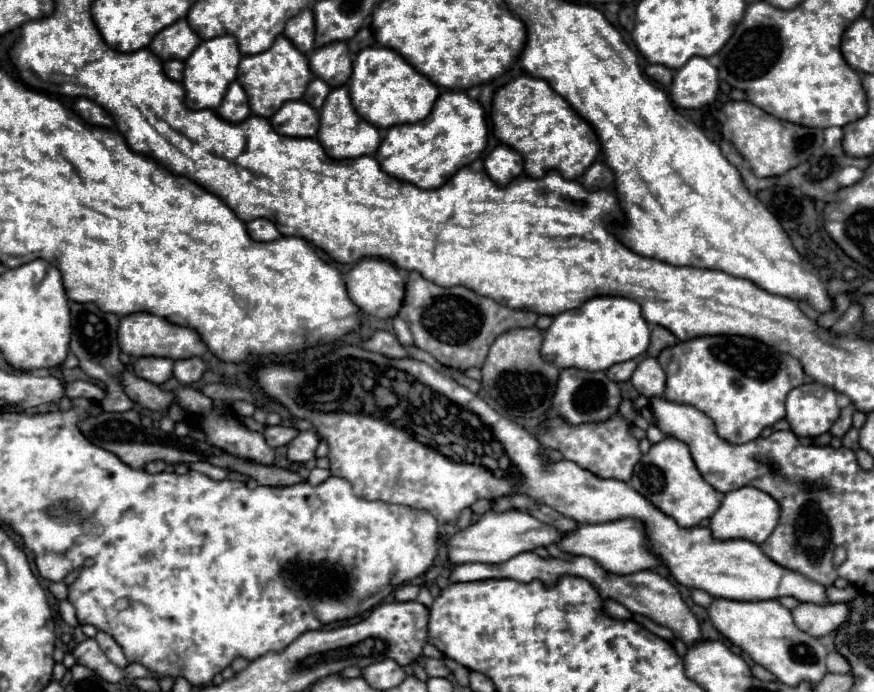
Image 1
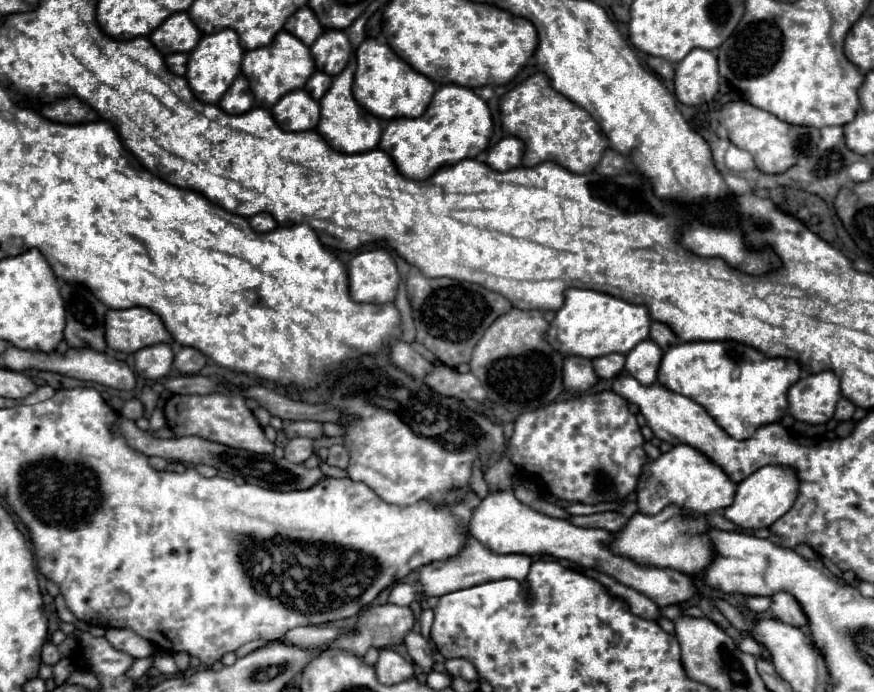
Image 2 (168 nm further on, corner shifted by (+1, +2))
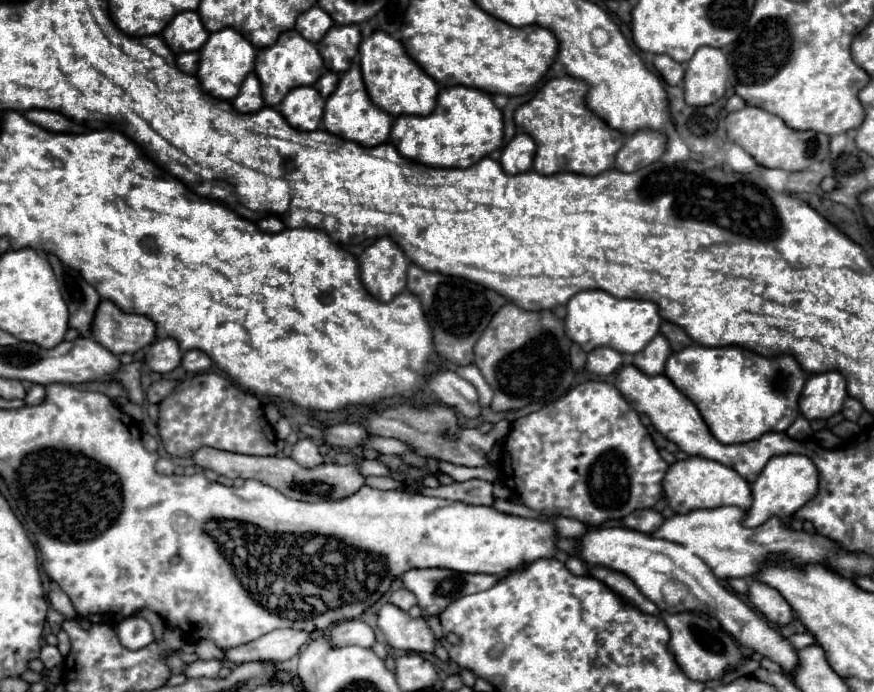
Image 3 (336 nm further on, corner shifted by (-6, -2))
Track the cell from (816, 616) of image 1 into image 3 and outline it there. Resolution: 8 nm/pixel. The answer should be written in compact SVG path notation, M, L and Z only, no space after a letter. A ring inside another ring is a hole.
M755 580L749 588L749 600L769 622L777 626L787 626L793 620L793 610L787 600L767 584Z

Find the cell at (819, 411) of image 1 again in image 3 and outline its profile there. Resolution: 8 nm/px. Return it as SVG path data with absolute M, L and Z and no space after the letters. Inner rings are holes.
M839 372L813 374L799 398L799 410L807 420L827 420L841 412L847 396L845 378Z

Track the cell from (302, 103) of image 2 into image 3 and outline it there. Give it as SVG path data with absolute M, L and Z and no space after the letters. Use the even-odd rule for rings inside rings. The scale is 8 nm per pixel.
M301 86L297 90L291 90L285 96L285 102L279 106L281 114L285 114L285 120L297 128L297 130L317 130L323 120L325 100L313 86Z

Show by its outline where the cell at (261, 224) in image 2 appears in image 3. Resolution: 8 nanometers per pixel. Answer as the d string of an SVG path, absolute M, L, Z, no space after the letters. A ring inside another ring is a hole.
M263 218L261 222L257 222L257 226L265 232L281 232L285 228L285 224L279 218Z

